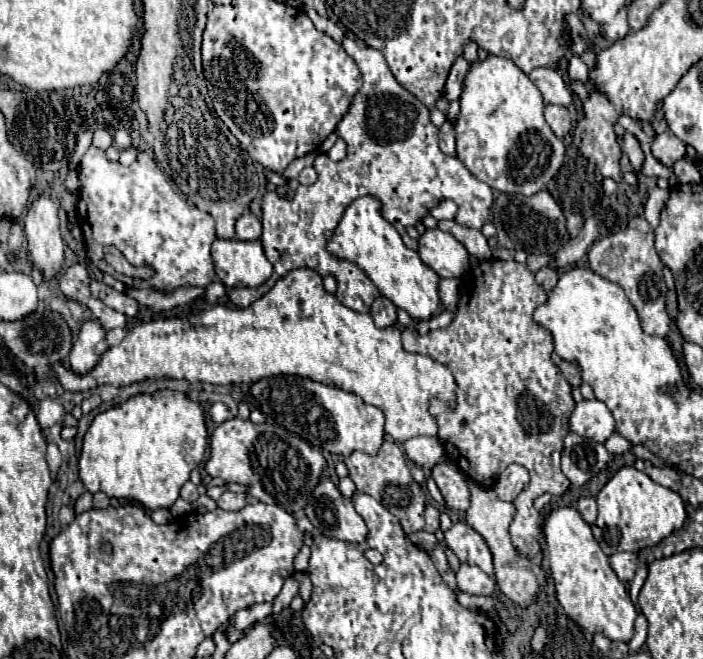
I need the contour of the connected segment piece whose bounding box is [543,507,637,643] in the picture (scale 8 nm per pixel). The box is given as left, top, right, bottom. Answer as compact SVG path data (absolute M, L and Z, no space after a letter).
M575 507L551 511L545 519L545 539L549 551L551 575L555 579L557 599L565 613L589 633L603 633L611 641L631 641L635 633L637 609L627 593L625 583L613 573L607 555L593 539L591 527L583 521Z

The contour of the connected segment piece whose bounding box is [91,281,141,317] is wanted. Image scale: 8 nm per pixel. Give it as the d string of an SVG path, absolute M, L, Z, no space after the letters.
M101 281L91 283L91 293L93 293L93 297L99 297L107 307L111 307L127 317L135 317L141 311L141 305L133 297L129 297L127 293L119 293Z

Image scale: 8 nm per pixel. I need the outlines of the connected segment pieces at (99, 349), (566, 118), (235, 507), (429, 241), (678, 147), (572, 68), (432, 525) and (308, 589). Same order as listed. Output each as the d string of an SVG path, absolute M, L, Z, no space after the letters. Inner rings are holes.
M85 321L81 325L77 339L73 341L73 347L69 353L69 365L75 373L83 375L95 367L95 363L105 351L107 351L105 329L101 327L99 321Z
M547 105L545 107L545 119L547 119L549 127L553 129L553 133L559 139L563 139L565 135L569 135L569 131L573 127L573 119L571 119L569 109L559 107L559 105Z
M225 491L219 499L217 499L217 505L225 511L239 511L247 505L247 495L245 493L231 493L231 491Z
M427 229L419 237L419 255L439 277L461 277L469 269L469 253L451 233Z
M667 131L667 133L655 135L653 145L651 145L651 153L665 167L673 167L675 161L683 159L683 155L685 155L685 143L681 139L677 139L671 131Z
M571 55L571 59L569 59L569 77L587 81L587 65L579 55Z
M429 503L425 507L425 521L427 521L427 525L425 525L427 533L435 533L439 529L439 511Z
M295 572L293 577L297 579L300 583L300 587L299 587L300 593L298 594L301 595L303 600L305 600L304 602L307 603L310 600L312 590L313 590L313 586L310 578L304 572L301 573Z

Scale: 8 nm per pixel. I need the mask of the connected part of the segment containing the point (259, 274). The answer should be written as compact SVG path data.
M215 239L211 245L211 255L215 263L215 273L219 281L227 287L259 287L271 275L271 261L265 257L259 241L239 241L239 239Z

